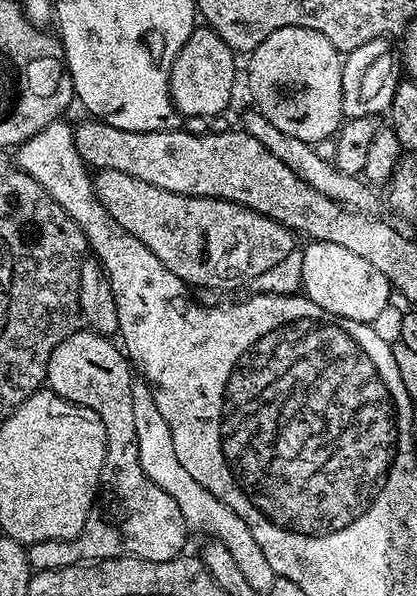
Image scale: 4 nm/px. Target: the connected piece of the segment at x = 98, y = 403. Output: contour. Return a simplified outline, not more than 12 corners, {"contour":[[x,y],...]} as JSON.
{"contour":[[68,334],[57,396],[97,412],[107,451],[75,538],[28,546],[31,569],[184,553],[182,505],[141,468],[133,367],[110,337]]}

